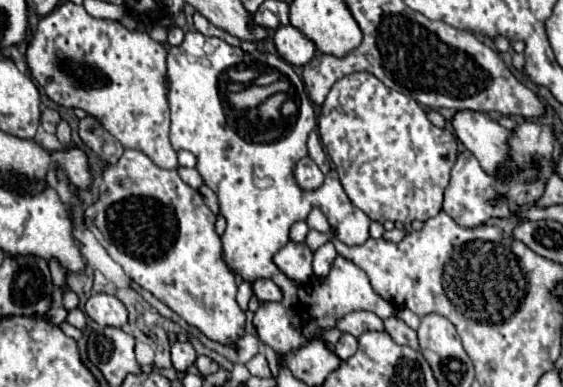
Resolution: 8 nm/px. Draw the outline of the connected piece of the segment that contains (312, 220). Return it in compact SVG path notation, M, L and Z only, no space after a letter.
M312 210L306 218L306 224L308 224L308 228L314 228L318 232L328 232L328 222L326 222L322 210Z

